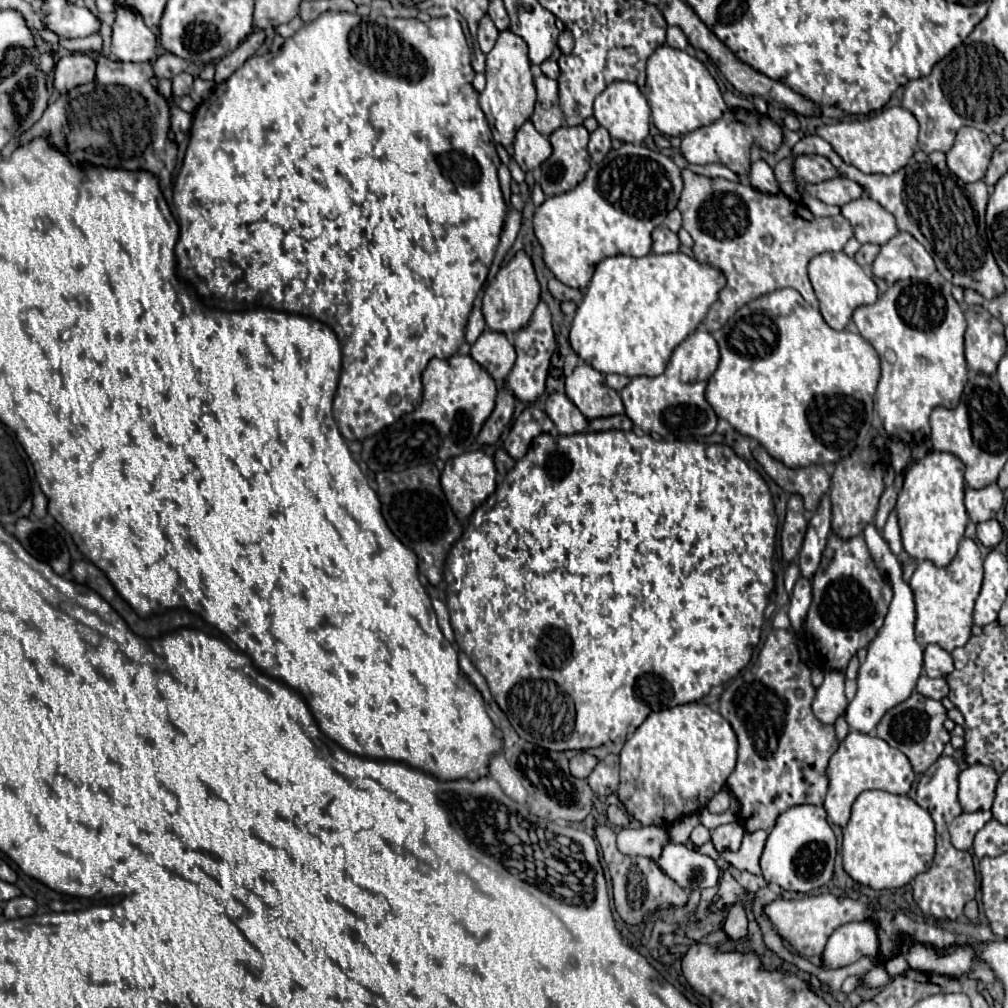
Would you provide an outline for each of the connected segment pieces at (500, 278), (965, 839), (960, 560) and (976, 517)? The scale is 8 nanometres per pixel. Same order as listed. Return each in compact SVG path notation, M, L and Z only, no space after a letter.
M518 250L512 260L500 268L496 278L490 282L482 296L482 312L490 330L496 332L516 332L530 320L536 304L540 300L540 286L534 274L530 256L524 250Z
M972 812L972 814L960 814L952 824L950 824L950 838L952 846L958 850L970 850L972 840L976 832L992 818L990 812Z
M964 538L958 546L956 558L944 566L936 568L930 560L918 564L910 578L910 588L916 602L916 640L922 644L938 644L946 652L964 646L972 634L972 612L974 600L978 598L982 586L982 554L974 540Z
M988 484L986 488L966 488L966 510L972 518L972 522L986 522L996 516L996 512L1002 508L1004 498L998 484Z

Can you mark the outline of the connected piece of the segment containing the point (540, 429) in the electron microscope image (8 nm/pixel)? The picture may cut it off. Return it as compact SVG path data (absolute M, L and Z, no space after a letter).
M528 406L528 408L514 420L514 424L512 424L512 428L510 428L510 434L508 434L506 440L504 440L504 448L506 448L506 452L508 452L514 460L520 460L520 458L526 454L530 442L532 442L536 436L540 436L540 434L544 434L544 432L550 432L552 428L554 428L554 424L552 424L552 420L546 416L544 410L540 410L540 408L536 408L536 406Z

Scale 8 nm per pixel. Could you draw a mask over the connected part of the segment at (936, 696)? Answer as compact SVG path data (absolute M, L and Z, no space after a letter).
M920 676L916 690L922 696L928 696L932 700L942 700L944 696L948 696L948 684L944 678L928 678L928 676Z

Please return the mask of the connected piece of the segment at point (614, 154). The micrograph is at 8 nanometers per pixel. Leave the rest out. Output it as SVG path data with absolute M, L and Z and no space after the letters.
M622 144L618 150L610 150L600 164L592 164L586 178L570 192L562 196L546 198L534 212L534 234L544 250L546 268L566 286L584 290L600 260L616 254L646 256L652 248L652 230L664 224L666 214L676 208L682 194L680 168L662 152L646 146Z

